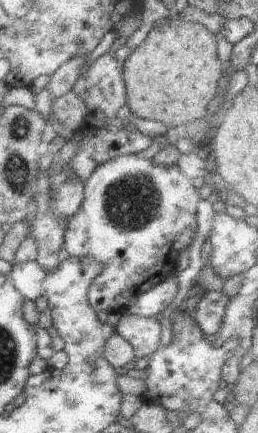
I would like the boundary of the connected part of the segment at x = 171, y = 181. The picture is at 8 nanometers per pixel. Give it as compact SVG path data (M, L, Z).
M139 154L118 156L98 165L84 185L83 202L64 228L63 249L69 256L92 257L104 265L104 271L92 278L87 290L90 307L98 315L124 314L128 308L134 307L134 301L143 292L175 275L176 259L193 243L196 209L201 195L177 163L162 165Z

